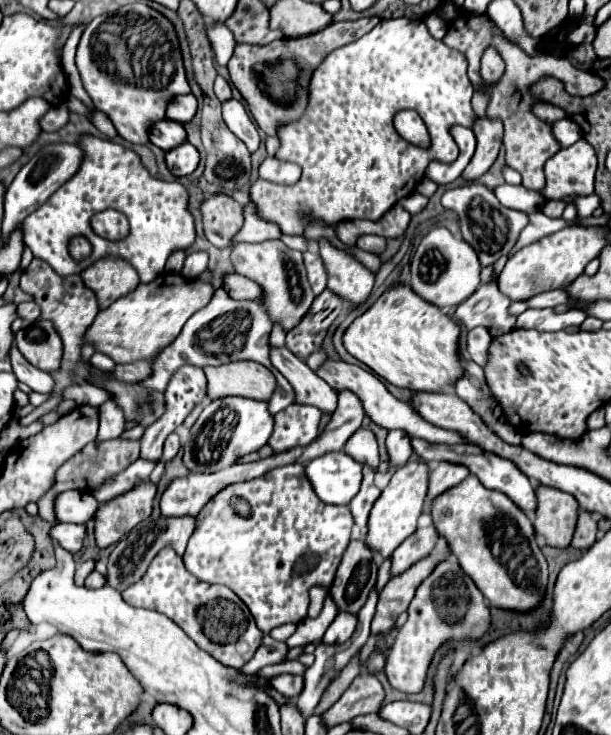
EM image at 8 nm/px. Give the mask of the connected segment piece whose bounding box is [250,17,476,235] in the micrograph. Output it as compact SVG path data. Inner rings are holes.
M404 17L384 19L360 41L332 51L312 73L304 115L276 129L276 137L280 139L276 159L300 165L302 177L294 185L250 187L250 199L258 217L276 223L284 235L304 235L304 219L322 221L328 227L344 219L382 219L392 205L404 199L404 195L416 191L416 183L420 183L432 159L452 163L458 157L458 147L450 135L450 127L472 127L476 121L470 105L474 89L466 75L466 67L468 61L460 51L434 39L420 19ZM402 109L414 109L424 119L432 137L430 151L418 151L394 131L392 117Z

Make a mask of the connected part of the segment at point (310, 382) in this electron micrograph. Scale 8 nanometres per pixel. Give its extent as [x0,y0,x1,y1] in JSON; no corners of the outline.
[270,347,338,413]

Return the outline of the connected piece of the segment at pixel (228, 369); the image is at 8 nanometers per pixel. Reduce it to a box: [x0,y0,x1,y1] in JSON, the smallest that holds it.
[204,361,276,401]

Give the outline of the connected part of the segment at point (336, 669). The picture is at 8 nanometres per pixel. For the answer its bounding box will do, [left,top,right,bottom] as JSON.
[296,589,378,717]

